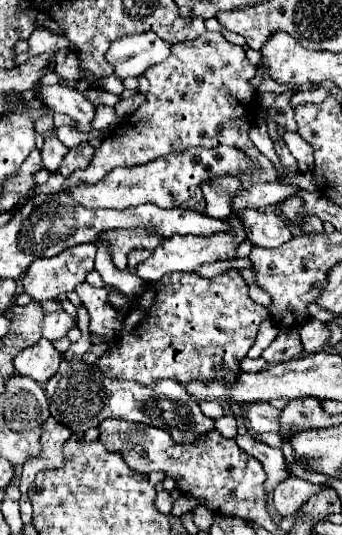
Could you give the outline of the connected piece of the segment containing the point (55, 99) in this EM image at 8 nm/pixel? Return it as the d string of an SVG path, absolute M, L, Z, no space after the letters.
M54 84L54 86L42 88L40 98L44 102L48 102L48 106L54 112L62 112L62 114L70 116L76 122L76 130L80 130L84 134L88 134L92 130L96 104L88 102L88 98L84 98L82 92L66 88L62 84Z

